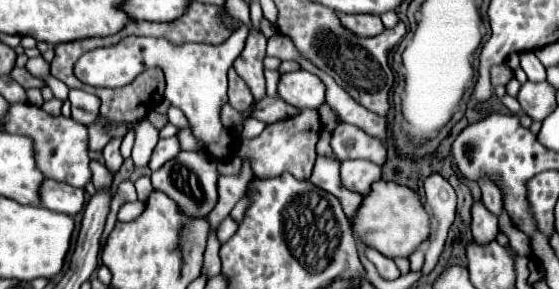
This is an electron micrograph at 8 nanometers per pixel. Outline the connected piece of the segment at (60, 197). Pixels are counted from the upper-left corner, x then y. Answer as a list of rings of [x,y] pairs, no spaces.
[[[49,180],[49,182],[45,182],[45,190],[41,190],[41,194],[45,198],[45,208],[49,208],[53,212],[61,212],[61,214],[69,214],[69,216],[83,212],[83,204],[85,204],[83,188],[75,188],[65,182]]]

